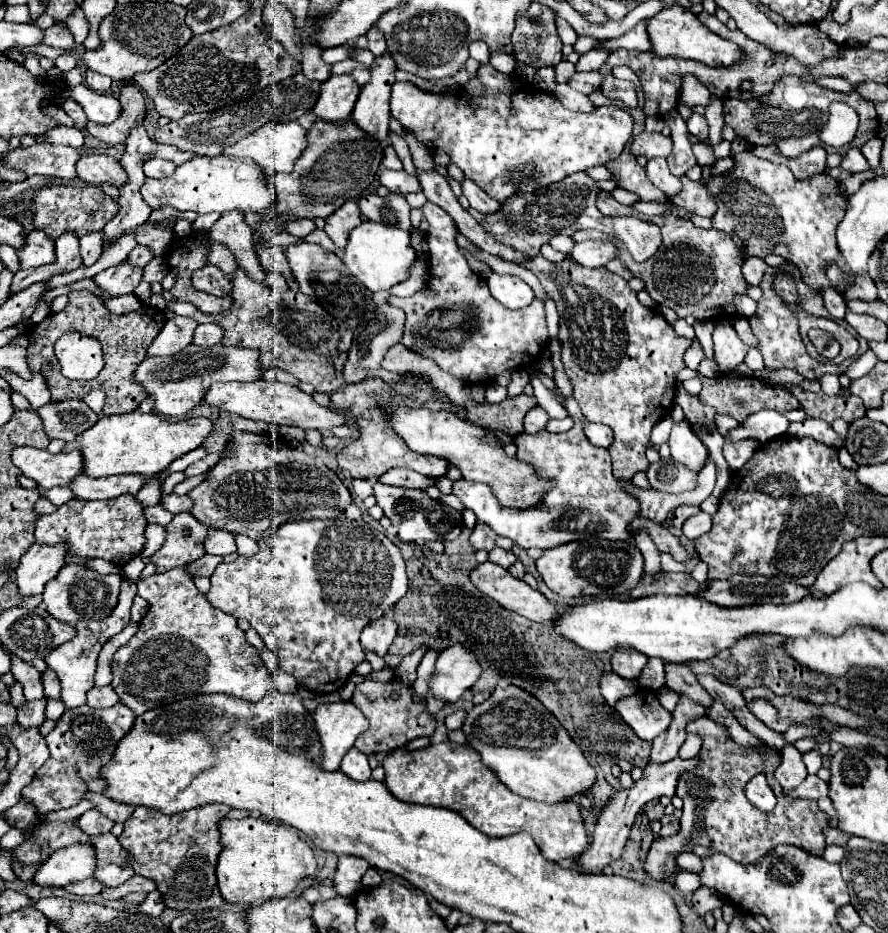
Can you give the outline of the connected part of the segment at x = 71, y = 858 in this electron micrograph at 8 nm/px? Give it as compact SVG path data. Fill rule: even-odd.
M88 844L64 848L48 858L34 874L34 884L64 888L72 882L90 878L94 872L94 850Z

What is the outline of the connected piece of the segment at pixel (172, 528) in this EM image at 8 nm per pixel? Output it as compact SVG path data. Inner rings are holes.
M190 512L176 514L166 526L166 542L150 558L156 572L168 572L178 566L186 566L206 554L204 538L208 528L200 524Z

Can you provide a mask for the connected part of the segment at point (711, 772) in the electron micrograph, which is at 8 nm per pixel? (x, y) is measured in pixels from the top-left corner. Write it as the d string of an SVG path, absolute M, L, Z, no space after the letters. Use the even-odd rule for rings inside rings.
M706 714L688 722L686 732L702 738L698 766L684 772L678 780L676 796L684 800L684 812L680 818L682 830L676 836L658 838L652 842L644 864L650 876L654 876L656 880L668 878L676 870L676 854L680 850L692 850L696 844L712 846L744 866L754 864L778 844L794 844L814 856L820 856L824 852L824 828L828 826L828 816L816 806L814 800L796 800L792 804L782 800L782 786L774 778L774 772L782 762L780 752L770 750L768 746L738 746L730 738L728 728L714 722ZM754 774L764 774L778 798L778 804L772 812L754 808L744 796L744 784Z

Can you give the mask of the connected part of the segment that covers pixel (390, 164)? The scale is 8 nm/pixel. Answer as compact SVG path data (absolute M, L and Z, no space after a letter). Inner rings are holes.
M388 144L384 147L384 156L382 159L382 164L386 168L390 168L392 170L402 170L403 164L400 161L397 153L393 149L392 145Z

